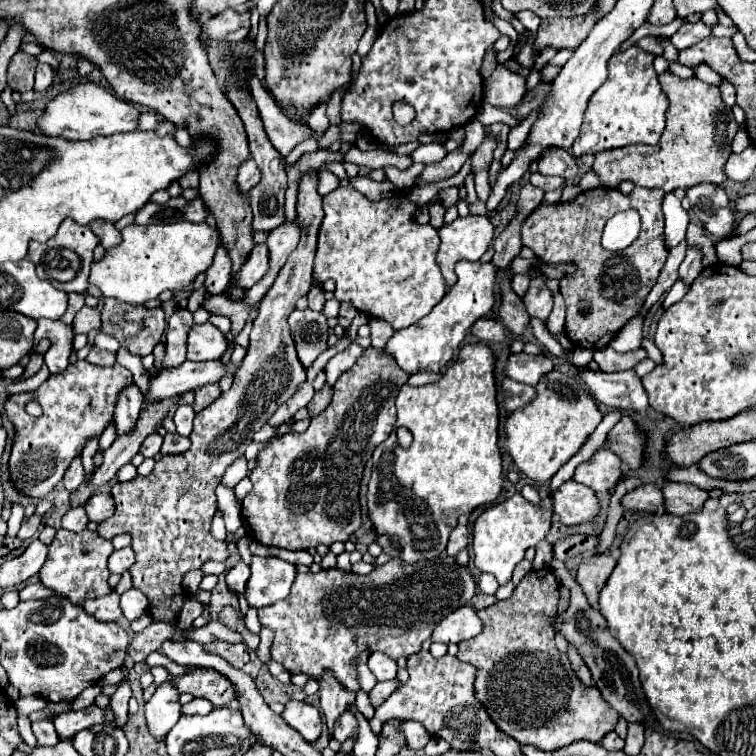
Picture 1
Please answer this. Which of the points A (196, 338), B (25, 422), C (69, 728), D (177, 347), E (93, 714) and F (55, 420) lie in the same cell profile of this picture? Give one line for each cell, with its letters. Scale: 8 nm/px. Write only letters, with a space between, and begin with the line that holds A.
A
B F
C E
D

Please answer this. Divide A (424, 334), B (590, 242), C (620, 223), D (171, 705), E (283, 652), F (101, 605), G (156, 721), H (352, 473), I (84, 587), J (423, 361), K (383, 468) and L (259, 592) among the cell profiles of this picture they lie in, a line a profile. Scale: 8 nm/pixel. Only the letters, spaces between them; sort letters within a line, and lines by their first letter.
A J
B
C
D G
E
F
H
I
K
L

